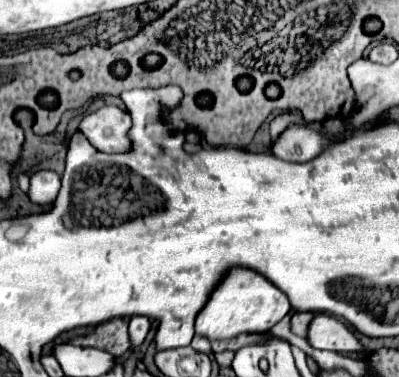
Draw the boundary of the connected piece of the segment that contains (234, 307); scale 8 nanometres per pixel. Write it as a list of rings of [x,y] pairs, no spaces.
[[[234,266],[230,268],[224,278],[216,284],[216,288],[212,290],[206,306],[198,312],[196,316],[196,334],[208,338],[208,340],[224,340],[224,338],[232,338],[238,336],[242,332],[246,334],[260,334],[260,332],[268,332],[276,322],[280,322],[288,312],[290,312],[290,300],[288,296],[284,296],[268,278],[260,276],[260,272],[252,270],[252,268],[244,268],[244,266]]]

